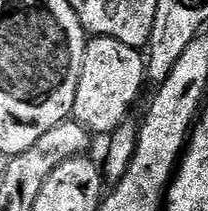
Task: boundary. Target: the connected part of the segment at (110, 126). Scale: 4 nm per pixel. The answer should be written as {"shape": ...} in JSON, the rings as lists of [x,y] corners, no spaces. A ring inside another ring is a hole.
{"shape":[[[110,37],[89,38],[71,118],[93,136],[111,136],[131,116],[128,114],[143,87],[146,87],[146,59],[137,48],[122,45],[122,41],[114,41]]]}

